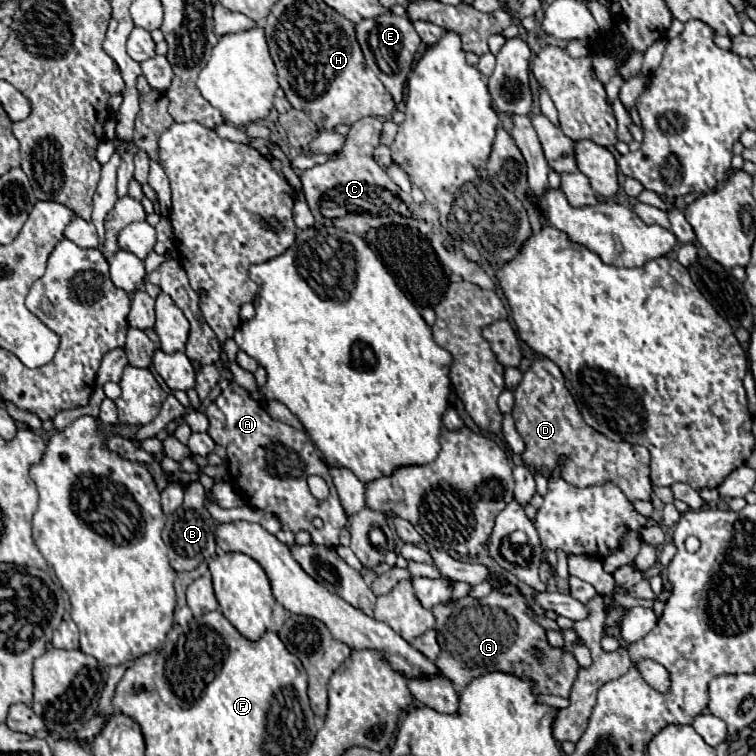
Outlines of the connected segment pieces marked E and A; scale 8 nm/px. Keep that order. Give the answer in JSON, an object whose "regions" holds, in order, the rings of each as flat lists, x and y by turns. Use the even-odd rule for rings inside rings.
{"regions":[[[384,14,384,16,378,16,378,18,362,20,356,26,356,36,358,36,358,42,362,46,362,52,364,52,364,58,366,58,368,66,376,72,380,82,392,94,394,102,400,104,404,100,408,72,412,70,414,56,416,56,418,46,420,46,420,36,414,32,412,22,406,16]],[[234,380,210,404,210,408,206,408,206,416,210,422,208,434,216,444,226,448,230,478,236,484,236,488,242,490,246,502,258,510,278,516,282,530,290,530,294,534,306,530,314,546,336,548,340,530,346,526,348,518,342,512,338,494,334,492,330,470,322,462,318,450,314,448,306,432,300,432,284,422,270,418,264,406,254,398,250,398,250,394,244,388,240,388],[218,406,222,416,220,420,218,420],[312,474,322,476,328,482,330,496,326,500,316,500,308,490,306,478],[314,516,320,516,324,520,322,530,316,530,312,526]]]}

